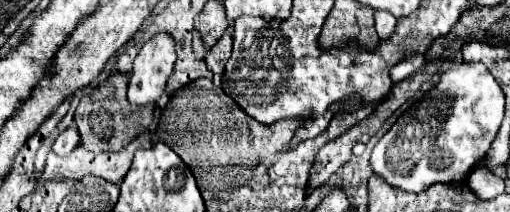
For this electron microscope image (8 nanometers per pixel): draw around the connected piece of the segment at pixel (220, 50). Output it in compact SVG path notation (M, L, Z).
M226 31L224 37L220 37L216 41L216 45L206 53L206 67L216 73L216 75L222 75L224 73L224 65L230 57L230 51L232 51L232 31Z

